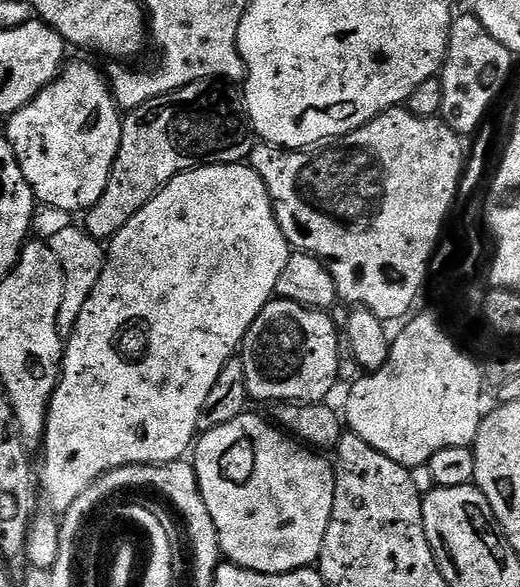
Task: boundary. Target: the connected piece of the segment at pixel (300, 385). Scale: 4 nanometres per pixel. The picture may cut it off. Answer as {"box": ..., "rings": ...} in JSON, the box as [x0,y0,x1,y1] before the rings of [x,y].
{"box":[242,298,342,403],"rings":[[[273,298],[258,313],[254,325],[246,333],[242,344],[242,358],[246,369],[246,385],[249,396],[260,403],[318,403],[327,400],[334,386],[341,378],[340,347],[342,351],[342,335],[336,332],[336,323],[331,314],[317,311],[311,307],[303,307],[294,301]]]}

